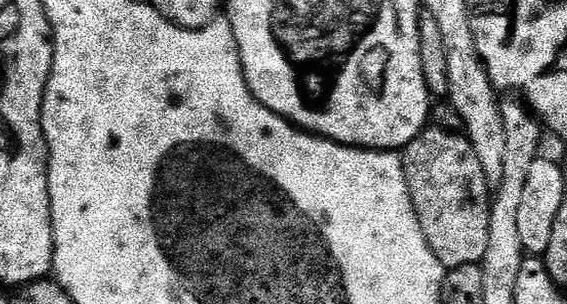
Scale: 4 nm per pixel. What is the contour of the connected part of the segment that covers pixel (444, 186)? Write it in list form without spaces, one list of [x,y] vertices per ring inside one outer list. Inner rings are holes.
[[[426,128],[415,140],[411,140],[409,146],[404,147],[401,163],[407,176],[407,188],[415,216],[419,220],[419,228],[423,228],[423,236],[431,252],[435,252],[439,264],[446,271],[463,264],[479,264],[483,260],[483,252],[487,252],[487,240],[491,237],[493,198],[487,176],[479,165],[479,156],[475,156],[475,148],[471,148],[469,139],[461,132]]]

